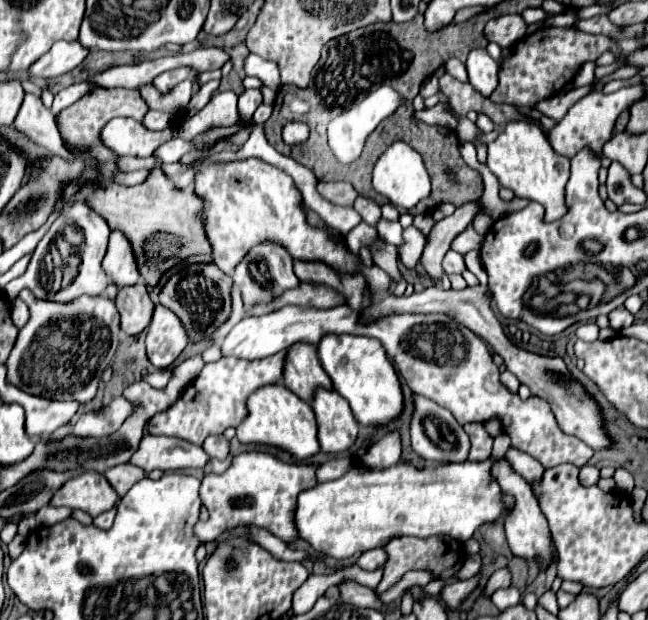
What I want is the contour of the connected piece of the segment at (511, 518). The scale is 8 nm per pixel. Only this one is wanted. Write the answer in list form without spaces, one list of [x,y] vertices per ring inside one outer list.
[[[505,457],[493,461],[491,477],[495,477],[495,481],[497,481],[497,485],[501,487],[501,493],[503,493],[503,495],[511,495],[511,497],[515,499],[513,507],[507,511],[507,517],[503,517],[503,521],[505,521],[505,533],[507,533],[507,541],[509,541],[511,551],[513,551],[517,557],[523,557],[523,559],[529,559],[529,557],[539,555],[539,557],[543,559],[543,563],[547,563],[549,559],[553,559],[549,523],[547,523],[547,519],[543,517],[543,511],[541,511],[541,507],[539,507],[537,497],[533,495],[531,485],[529,485],[517,471],[513,471],[511,463],[509,463]]]

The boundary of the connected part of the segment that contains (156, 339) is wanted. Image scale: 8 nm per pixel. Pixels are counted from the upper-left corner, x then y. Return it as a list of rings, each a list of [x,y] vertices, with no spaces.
[[[155,295],[153,301],[155,301],[155,311],[147,327],[147,339],[145,339],[147,359],[153,367],[165,369],[179,357],[179,353],[189,343],[189,337],[179,317],[171,313],[167,307],[163,307]]]

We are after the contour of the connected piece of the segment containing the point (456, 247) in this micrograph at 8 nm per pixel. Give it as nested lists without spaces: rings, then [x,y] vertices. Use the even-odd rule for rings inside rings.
[[[469,225],[463,233],[452,241],[451,249],[465,255],[471,250],[480,250],[483,239],[483,237],[473,231],[473,225]]]

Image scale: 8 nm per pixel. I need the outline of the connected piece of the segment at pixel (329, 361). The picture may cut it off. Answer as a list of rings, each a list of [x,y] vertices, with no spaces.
[[[327,333],[319,341],[319,359],[333,381],[333,389],[343,395],[361,425],[383,425],[393,421],[403,409],[403,395],[397,373],[379,341],[363,335]]]

